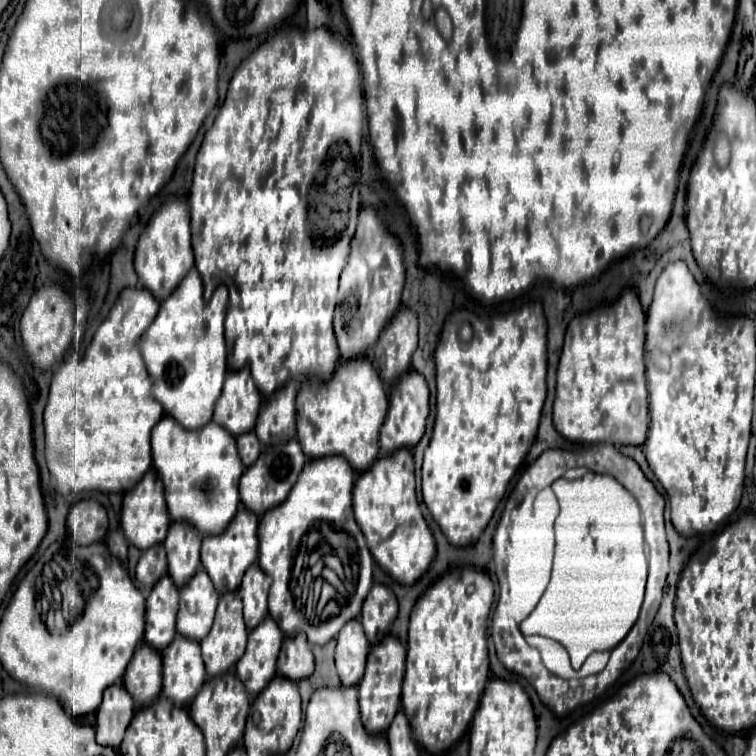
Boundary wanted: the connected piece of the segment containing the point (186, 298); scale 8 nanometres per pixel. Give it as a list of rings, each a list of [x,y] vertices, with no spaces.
[[[197,269],[161,303],[157,319],[141,339],[147,373],[153,379],[153,395],[165,413],[181,427],[193,431],[207,425],[221,395],[227,373],[223,321],[227,313],[227,289],[217,289],[209,303],[203,301],[203,281]]]

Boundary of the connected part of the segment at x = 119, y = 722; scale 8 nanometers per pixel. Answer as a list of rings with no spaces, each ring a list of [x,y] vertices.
[[[123,685],[109,687],[97,711],[97,723],[95,723],[97,743],[119,749],[121,737],[125,735],[125,729],[129,727],[133,713],[135,713],[135,703],[125,691],[125,687]]]

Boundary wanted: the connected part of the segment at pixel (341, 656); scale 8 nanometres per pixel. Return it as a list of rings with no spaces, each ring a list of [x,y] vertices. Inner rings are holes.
[[[349,621],[339,637],[337,637],[337,649],[335,649],[335,665],[343,687],[359,685],[363,673],[365,673],[365,661],[369,655],[369,643],[361,629],[359,621]]]

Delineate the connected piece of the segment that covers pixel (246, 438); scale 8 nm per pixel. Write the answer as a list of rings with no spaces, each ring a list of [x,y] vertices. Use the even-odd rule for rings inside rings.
[[[245,433],[241,437],[237,437],[237,449],[239,449],[239,457],[241,457],[241,463],[245,467],[253,465],[253,461],[257,461],[257,457],[261,455],[261,443],[257,439],[255,433]]]

